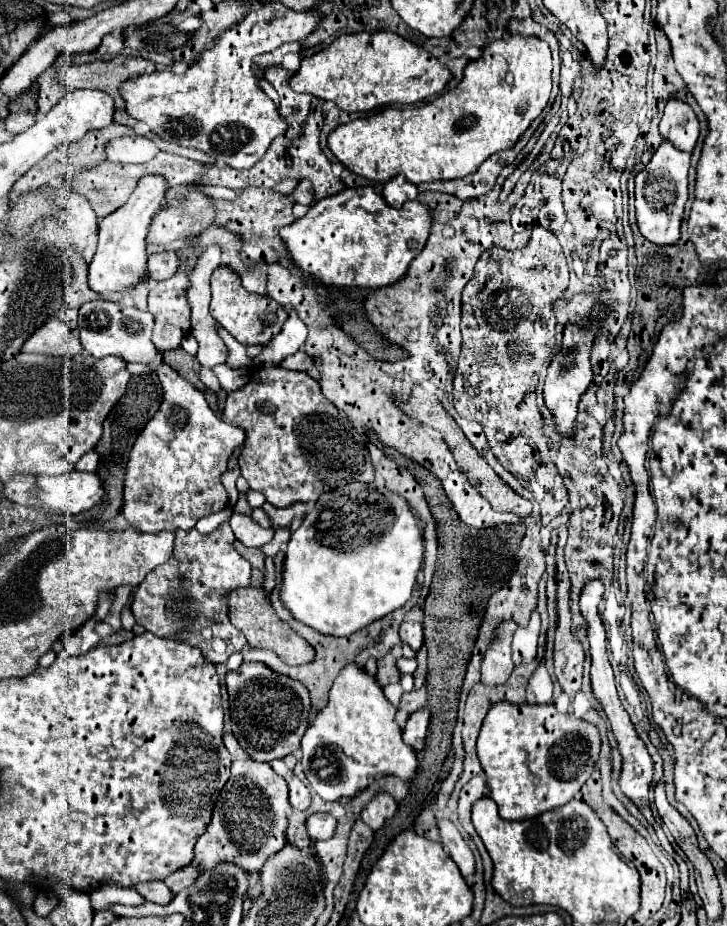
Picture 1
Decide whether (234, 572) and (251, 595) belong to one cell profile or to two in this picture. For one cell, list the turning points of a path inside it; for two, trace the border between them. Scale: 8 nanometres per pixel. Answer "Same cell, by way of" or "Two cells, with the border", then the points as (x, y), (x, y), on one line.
Two cells, with the border (235, 539), (234, 546), (236, 550), (251, 564), (251, 582), (250, 586), (246, 586), (246, 588), (228, 592), (227, 613), (230, 622), (244, 634)

